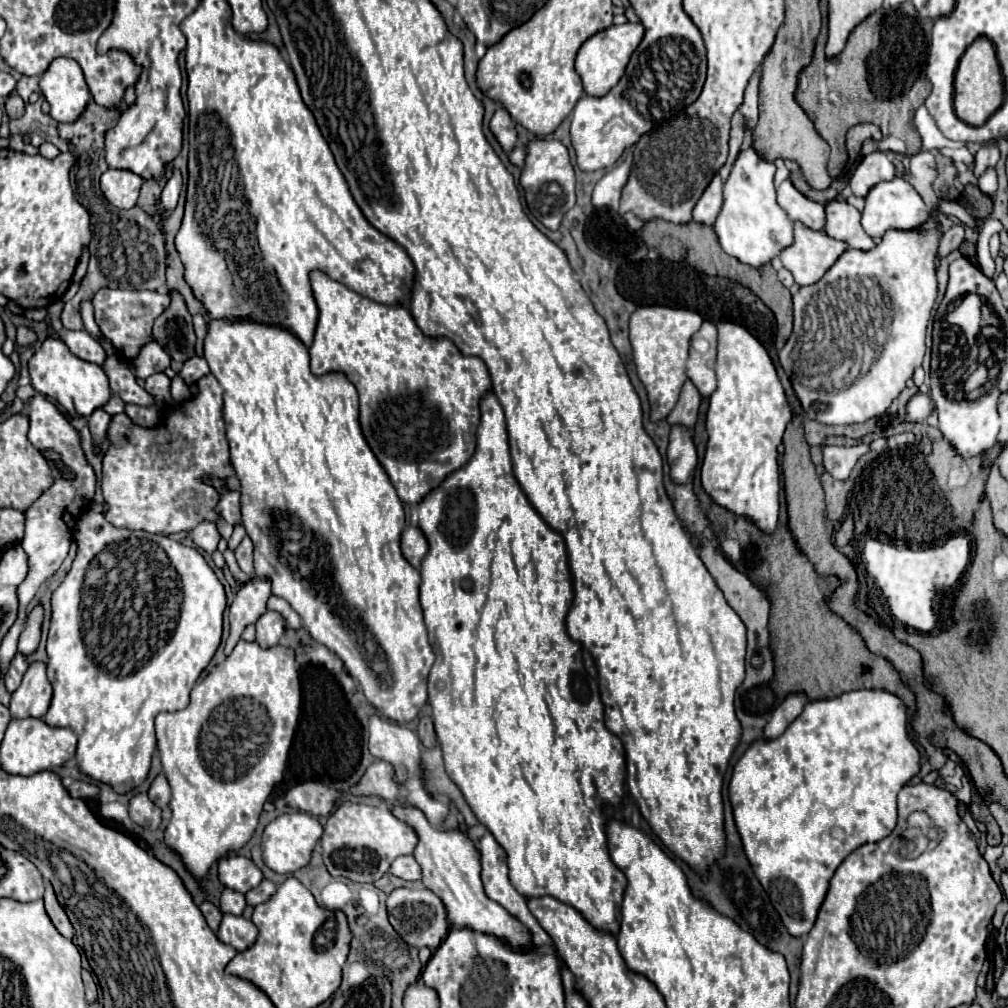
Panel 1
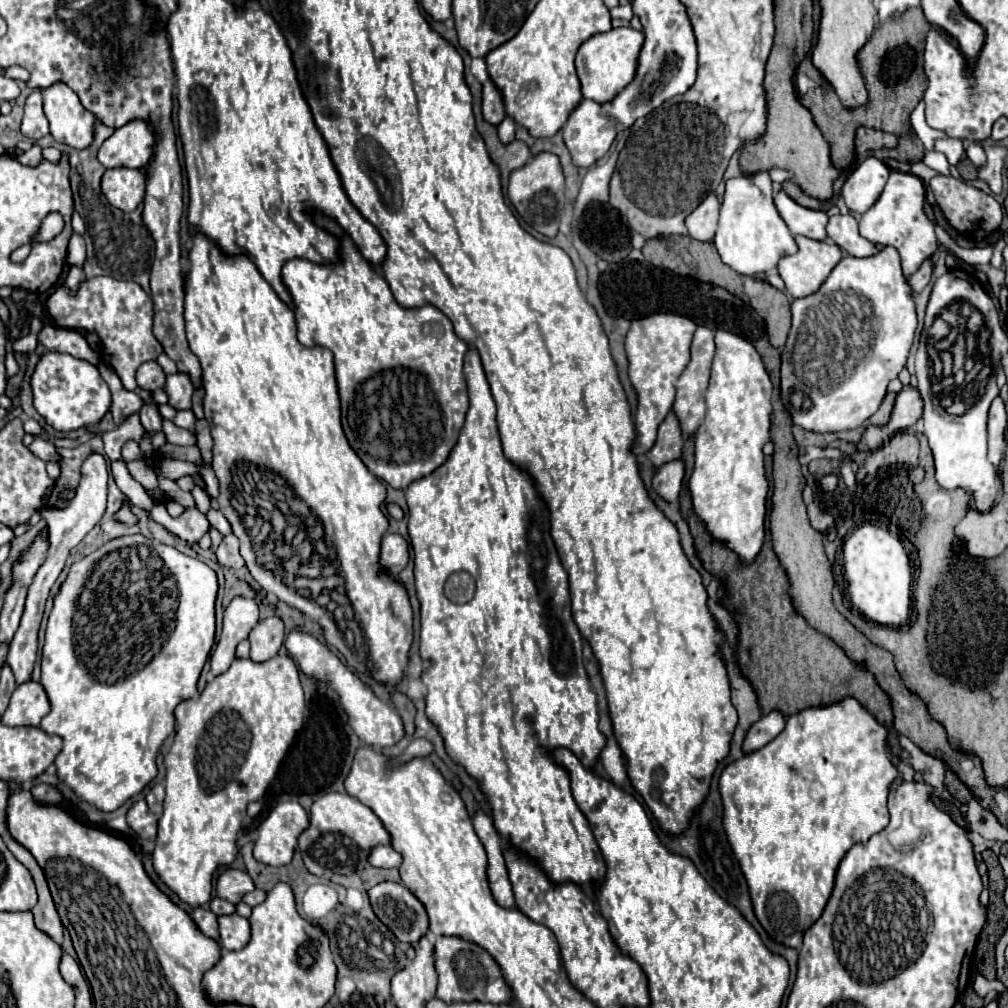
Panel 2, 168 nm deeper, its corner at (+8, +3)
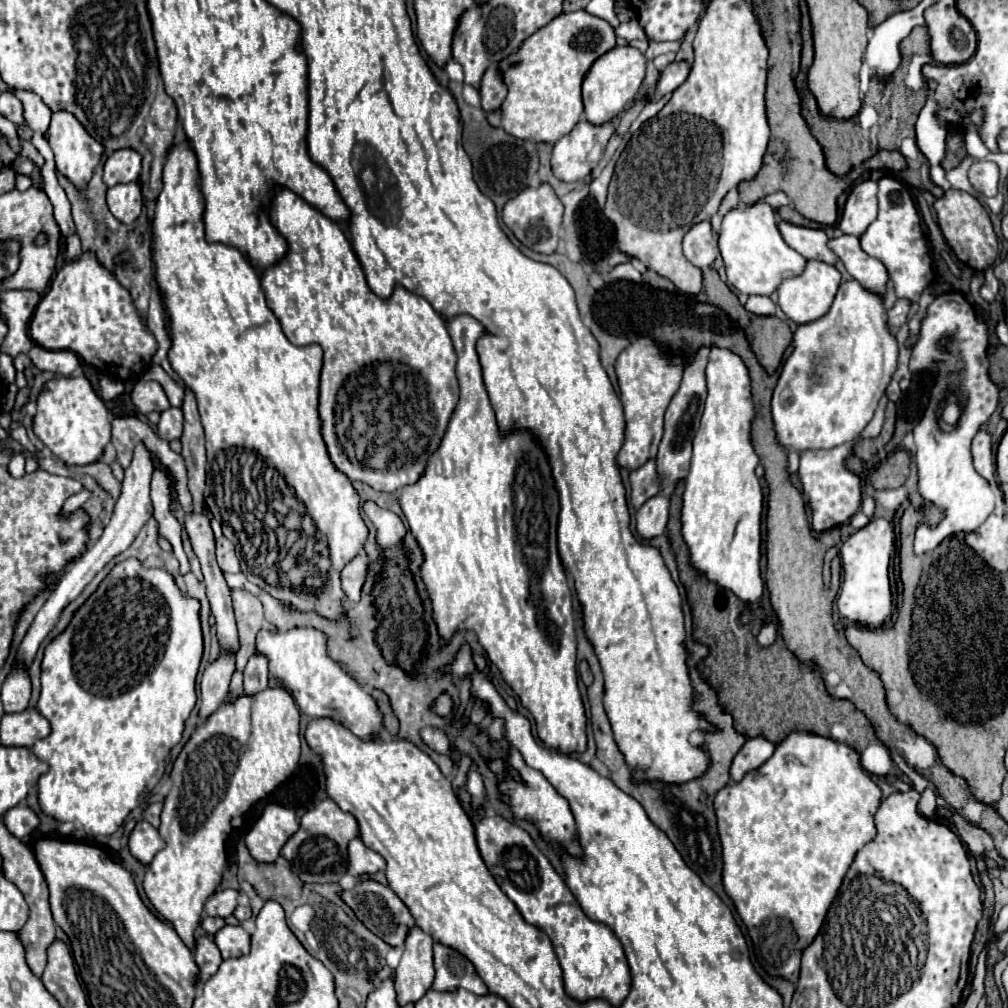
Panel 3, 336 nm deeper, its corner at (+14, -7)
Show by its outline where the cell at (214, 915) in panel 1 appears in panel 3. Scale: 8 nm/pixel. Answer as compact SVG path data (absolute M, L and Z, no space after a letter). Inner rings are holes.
M196 936L194 960L200 968L200 984L202 984L202 982L206 982L206 978L210 978L218 970L222 956L220 956L218 946L208 936Z

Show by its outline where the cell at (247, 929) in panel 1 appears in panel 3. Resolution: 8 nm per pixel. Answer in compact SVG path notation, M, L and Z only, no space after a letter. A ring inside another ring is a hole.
M224 926L214 936L222 958L238 958L250 952L250 934L242 926Z

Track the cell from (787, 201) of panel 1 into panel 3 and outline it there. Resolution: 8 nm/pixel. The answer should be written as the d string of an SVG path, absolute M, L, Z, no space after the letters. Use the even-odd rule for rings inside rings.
M780 220L778 230L788 246L792 246L796 252L800 252L804 258L822 260L826 264L834 264L838 258L836 254L826 246L828 236L822 228L804 228L804 226L792 226L790 222Z

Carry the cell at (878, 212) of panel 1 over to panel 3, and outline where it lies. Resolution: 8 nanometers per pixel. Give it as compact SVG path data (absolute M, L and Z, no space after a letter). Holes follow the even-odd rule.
M884 176L878 182L878 202L880 202L878 216L868 226L868 230L860 236L860 246L866 254L884 262L890 278L894 280L896 296L916 302L924 286L928 284L928 274L932 270L932 256L930 256L926 238L922 234L922 228L920 228L918 210L906 186L900 180L890 178L890 176Z

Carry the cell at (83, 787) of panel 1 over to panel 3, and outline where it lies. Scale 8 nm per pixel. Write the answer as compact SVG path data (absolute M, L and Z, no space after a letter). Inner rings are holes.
M20 804L8 810L8 814L4 814L4 824L16 838L26 838L36 830L40 820L30 806Z

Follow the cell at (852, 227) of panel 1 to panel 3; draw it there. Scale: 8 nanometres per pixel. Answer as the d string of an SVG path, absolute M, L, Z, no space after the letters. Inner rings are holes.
M840 234L828 242L828 248L844 262L850 276L856 278L864 288L868 288L870 292L878 292L880 296L886 294L886 266L878 258L864 254L856 236Z

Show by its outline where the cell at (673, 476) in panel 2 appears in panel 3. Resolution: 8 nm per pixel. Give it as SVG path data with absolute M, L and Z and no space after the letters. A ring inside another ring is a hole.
M664 492L648 498L648 502L644 502L644 506L640 506L640 510L636 512L638 534L644 538L664 534L668 524L668 510L670 510L670 498Z

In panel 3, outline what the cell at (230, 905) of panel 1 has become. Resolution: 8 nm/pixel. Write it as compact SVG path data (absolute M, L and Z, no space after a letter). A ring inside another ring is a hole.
M206 916L206 918L202 920L202 928L204 928L210 936L214 936L222 926L224 926L224 918L212 918L212 916Z

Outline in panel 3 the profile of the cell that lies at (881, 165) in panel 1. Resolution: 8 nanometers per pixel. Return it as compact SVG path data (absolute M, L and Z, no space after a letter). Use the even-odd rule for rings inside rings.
M864 180L850 192L838 228L844 234L860 236L868 228L868 224L876 218L878 200L876 200L878 184L874 180Z

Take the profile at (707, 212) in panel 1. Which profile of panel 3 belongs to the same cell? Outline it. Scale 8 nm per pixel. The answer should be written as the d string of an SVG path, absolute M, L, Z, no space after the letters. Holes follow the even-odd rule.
M708 220L698 222L688 230L684 236L684 256L698 268L708 268L716 260L716 246L714 246L714 232Z

